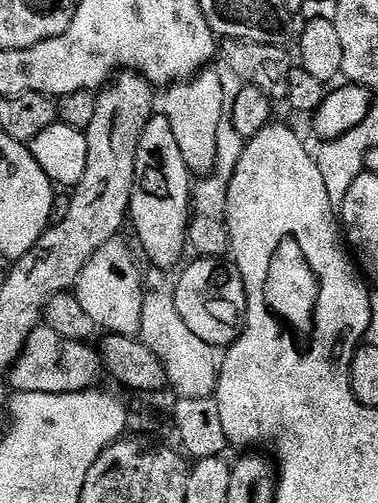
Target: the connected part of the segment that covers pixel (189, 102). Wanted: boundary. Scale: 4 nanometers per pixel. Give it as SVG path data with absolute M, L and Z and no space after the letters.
M206 68L199 74L184 82L174 82L172 86L160 95L159 110L167 120L171 120L171 132L175 132L175 140L179 144L179 152L183 152L183 164L194 175L204 176L213 173L215 168L215 156L217 155L217 137L219 136L219 124L227 114L227 103L223 96L223 84L216 69Z

